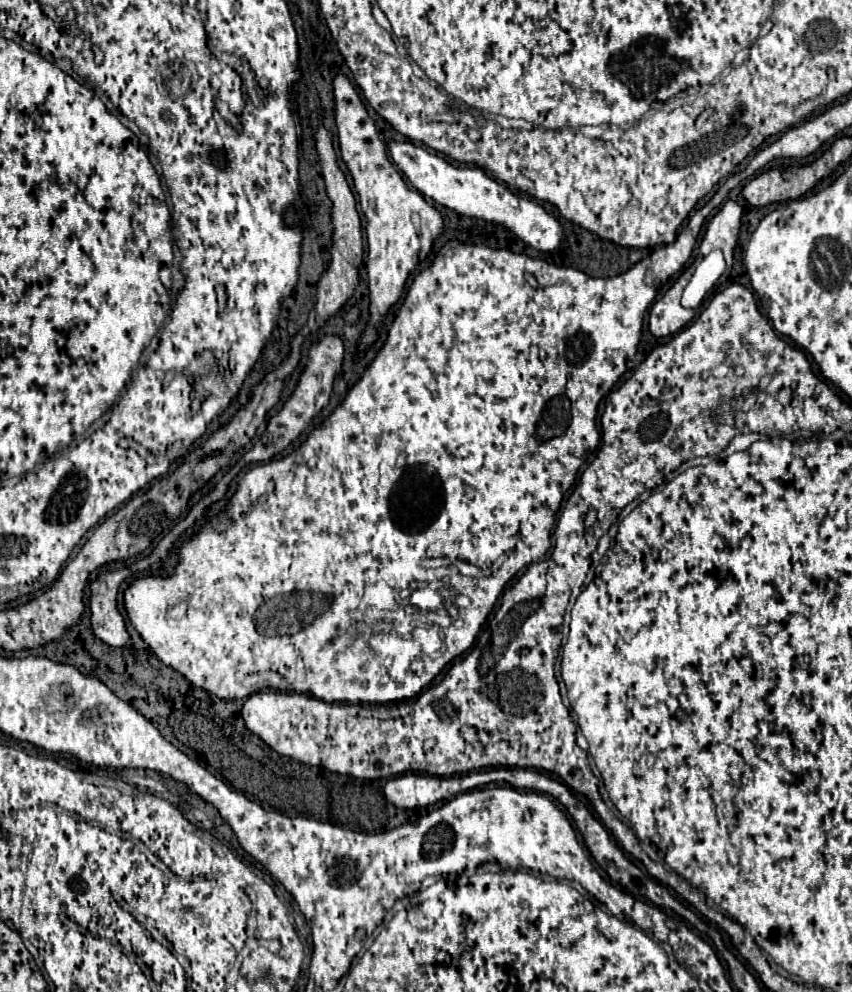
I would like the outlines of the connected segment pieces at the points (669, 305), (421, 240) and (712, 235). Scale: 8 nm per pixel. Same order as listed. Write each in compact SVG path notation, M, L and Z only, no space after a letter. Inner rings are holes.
M692 269L684 271L674 281L674 285L654 303L654 307L650 311L650 319L648 319L652 335L656 335L656 337L674 335L676 331L686 327L694 319L696 309L686 309L680 305L682 291L684 291L686 283L690 281L690 277L692 277Z
M334 75L334 105L340 155L346 163L354 189L360 197L360 207L366 217L366 243L368 243L368 287L370 287L370 323L362 335L360 347L368 347L376 339L376 327L382 321L390 305L394 305L402 291L410 271L430 253L436 237L442 233L442 215L424 201L424 197L408 189L402 175L396 171L388 157L388 149L380 139L374 121L358 97L354 85L346 75ZM414 217L414 219L412 219Z
M728 199L706 227L706 233L698 249L698 259L708 255L712 249L722 249L724 255L732 255L738 241L740 219L742 207L734 199Z

